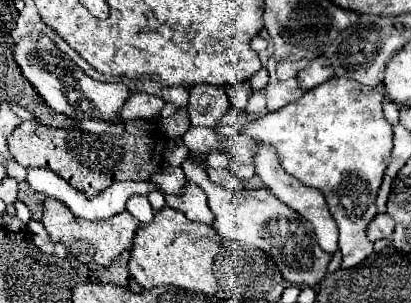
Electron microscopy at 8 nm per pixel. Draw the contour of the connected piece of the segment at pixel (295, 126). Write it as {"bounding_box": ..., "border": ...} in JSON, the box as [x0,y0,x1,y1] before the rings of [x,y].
{"bounding_box":[241,78,393,268],"border":[[[331,78],[321,86],[305,92],[297,102],[283,106],[277,112],[241,126],[241,134],[247,134],[255,140],[271,142],[277,148],[281,166],[301,184],[313,186],[323,192],[329,212],[339,226],[339,250],[343,252],[341,268],[353,268],[363,262],[373,252],[373,242],[367,240],[367,226],[375,218],[375,198],[385,174],[385,168],[391,160],[393,150],[393,126],[383,116],[385,94],[377,88],[367,88],[351,78]]]}

